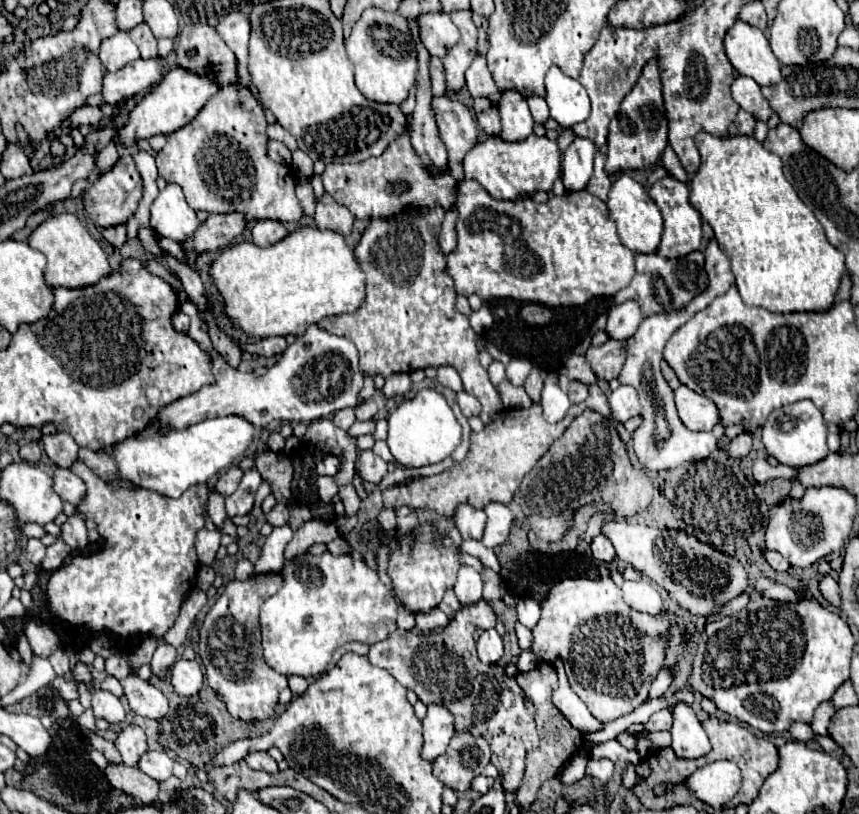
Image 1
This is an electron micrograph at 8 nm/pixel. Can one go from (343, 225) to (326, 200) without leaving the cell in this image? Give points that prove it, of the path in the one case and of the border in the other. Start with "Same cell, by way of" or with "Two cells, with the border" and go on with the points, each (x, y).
Same cell, by way of (333, 212)

